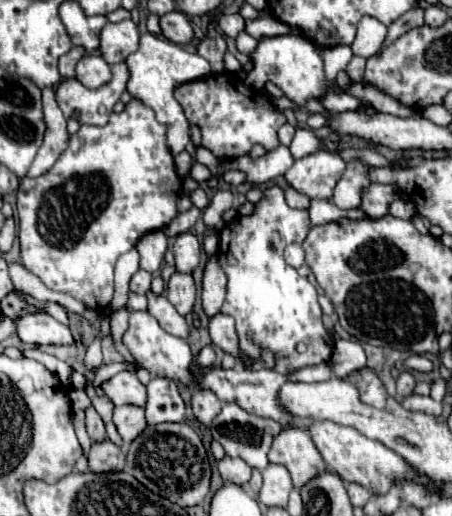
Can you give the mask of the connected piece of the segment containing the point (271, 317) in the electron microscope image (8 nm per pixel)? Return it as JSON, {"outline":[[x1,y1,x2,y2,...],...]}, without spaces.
{"outline":[[278,187,266,189,264,195,266,197,260,203,256,203,254,215,238,217,220,231,218,259,228,277,228,293,222,305,222,313,234,317,236,331,240,337,240,347,250,359,260,361,260,349,266,347,274,353,274,359,276,359,274,371,288,375,296,369,330,361,334,337,324,329,316,287,306,277,300,277,298,271,284,261,284,247,288,243,302,243,310,229,308,211,290,209,284,201,284,191]]}

